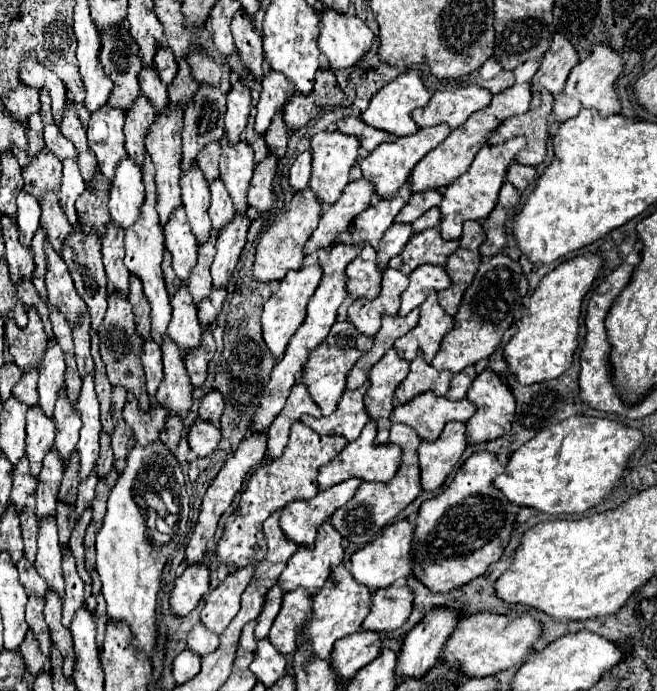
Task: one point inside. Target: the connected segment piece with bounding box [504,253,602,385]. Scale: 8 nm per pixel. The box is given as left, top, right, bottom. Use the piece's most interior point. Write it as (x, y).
(542, 349)

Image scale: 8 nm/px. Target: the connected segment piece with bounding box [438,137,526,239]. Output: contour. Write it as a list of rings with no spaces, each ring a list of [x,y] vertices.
[[[514,137],[500,145],[484,145],[480,153],[474,157],[472,165],[466,173],[462,173],[454,183],[444,187],[440,209],[440,235],[444,239],[458,239],[462,235],[462,223],[468,219],[482,221],[498,203],[498,191],[506,179],[506,169],[514,161],[514,155],[526,145],[524,137]]]

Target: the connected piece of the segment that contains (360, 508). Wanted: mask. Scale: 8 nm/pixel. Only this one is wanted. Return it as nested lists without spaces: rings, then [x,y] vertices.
[[[392,425],[388,443],[398,445],[404,451],[398,473],[388,483],[362,483],[358,487],[358,493],[346,505],[342,505],[342,509],[336,509],[334,515],[330,517],[334,529],[338,529],[338,533],[342,533],[342,537],[348,539],[350,543],[356,545],[370,543],[374,537],[378,537],[378,533],[388,525],[390,519],[394,519],[406,505],[410,505],[422,493],[418,453],[416,453],[420,439],[414,433],[414,429],[410,429],[408,425]]]

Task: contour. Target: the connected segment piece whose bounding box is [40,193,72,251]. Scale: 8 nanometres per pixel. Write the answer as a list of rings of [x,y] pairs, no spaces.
[[[44,193],[40,197],[40,209],[42,209],[40,223],[46,229],[46,237],[54,245],[54,249],[60,251],[64,237],[72,231],[72,225],[66,221],[66,215],[62,213],[62,207],[54,193]]]

